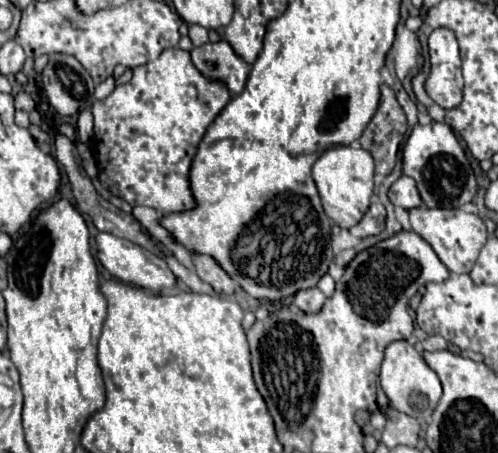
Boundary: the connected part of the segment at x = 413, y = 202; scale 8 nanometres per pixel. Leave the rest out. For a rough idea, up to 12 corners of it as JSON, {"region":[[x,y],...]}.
{"region":[[400,176],[390,186],[390,202],[406,210],[422,204],[416,182]]}

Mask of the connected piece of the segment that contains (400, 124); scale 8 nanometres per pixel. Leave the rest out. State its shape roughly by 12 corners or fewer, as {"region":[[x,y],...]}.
{"region":[[390,86],[360,136],[388,176],[406,134],[406,116]]}

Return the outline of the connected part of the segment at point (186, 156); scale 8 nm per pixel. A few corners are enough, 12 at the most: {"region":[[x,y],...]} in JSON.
{"region":[[168,48],[92,104],[98,180],[196,206],[190,166],[228,104]]}

